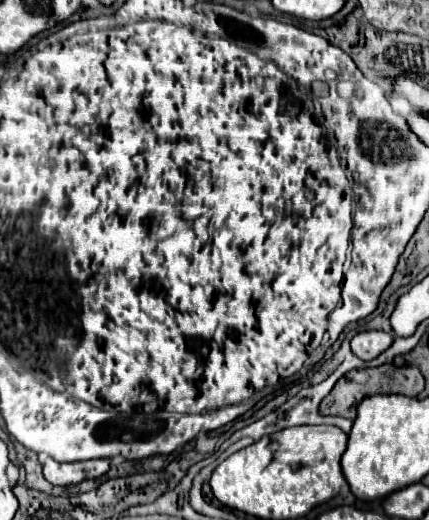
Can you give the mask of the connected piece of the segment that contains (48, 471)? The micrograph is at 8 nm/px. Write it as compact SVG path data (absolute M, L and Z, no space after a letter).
M47 457L43 465L43 475L53 485L77 485L91 477L101 477L109 471L109 459L89 459L77 463L59 463Z

